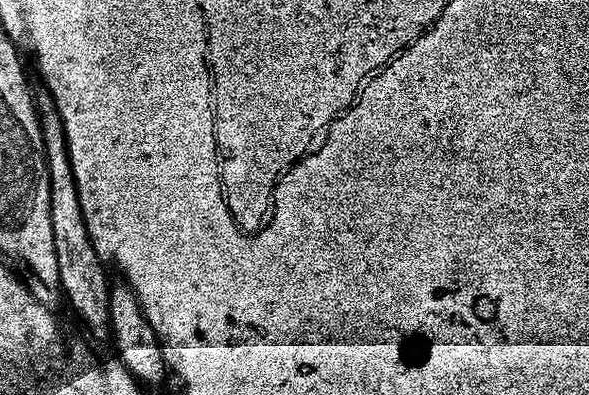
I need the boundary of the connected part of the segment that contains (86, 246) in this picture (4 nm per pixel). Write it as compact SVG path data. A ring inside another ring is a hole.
M43 90L34 97L39 117L39 129L43 135L43 151L46 154L50 178L50 217L53 227L53 244L57 251L58 276L61 292L67 296L68 307L81 316L97 340L110 333L108 294L110 281L103 268L104 261L99 257L88 236L84 214L77 194L73 166L69 162L67 139L63 120L55 110L50 91Z

